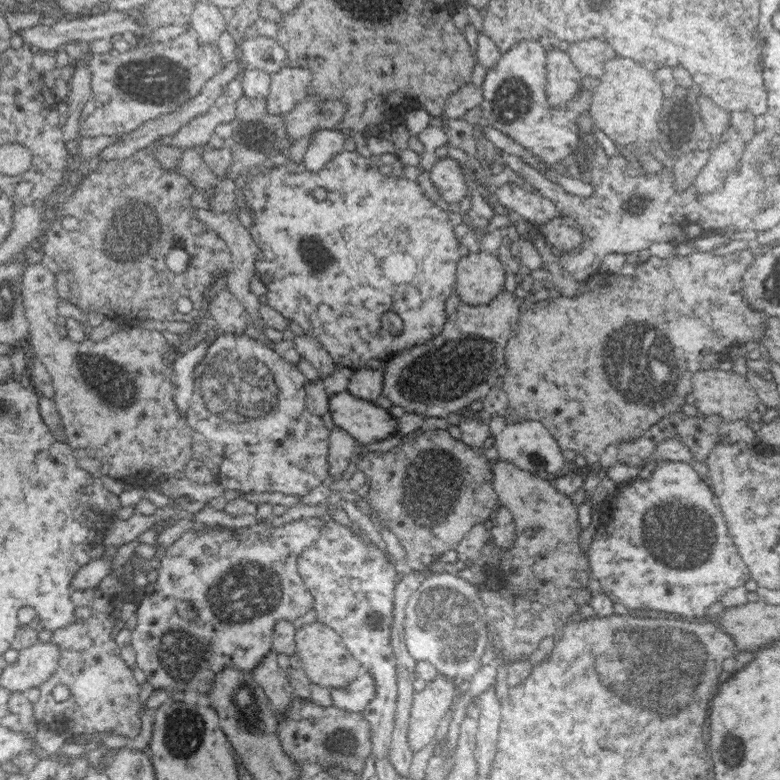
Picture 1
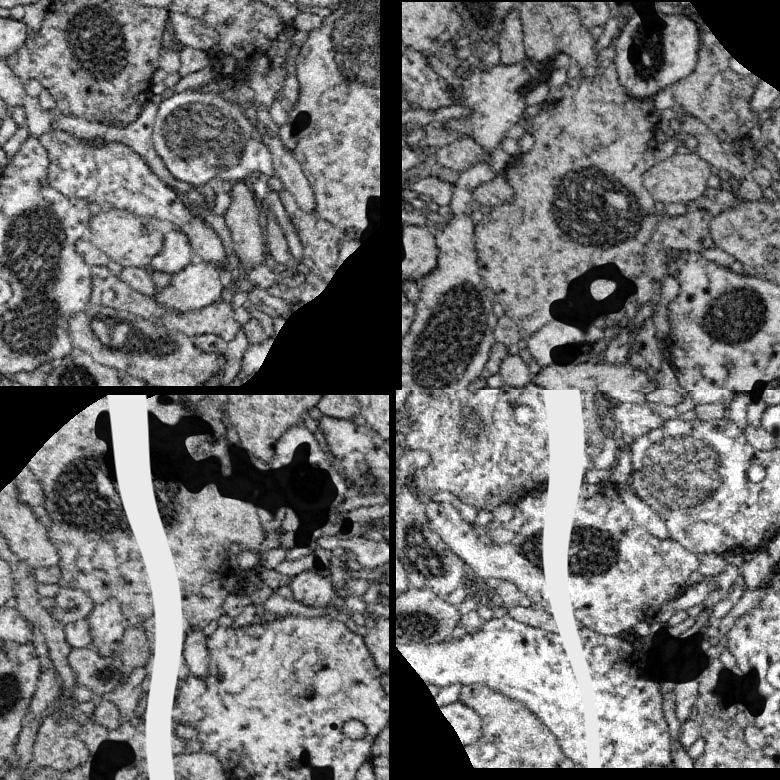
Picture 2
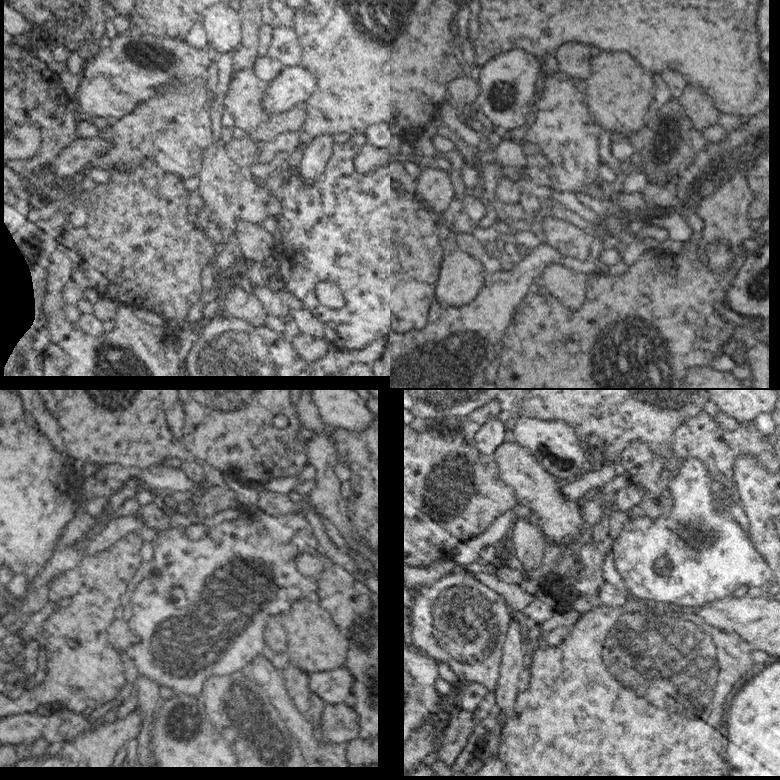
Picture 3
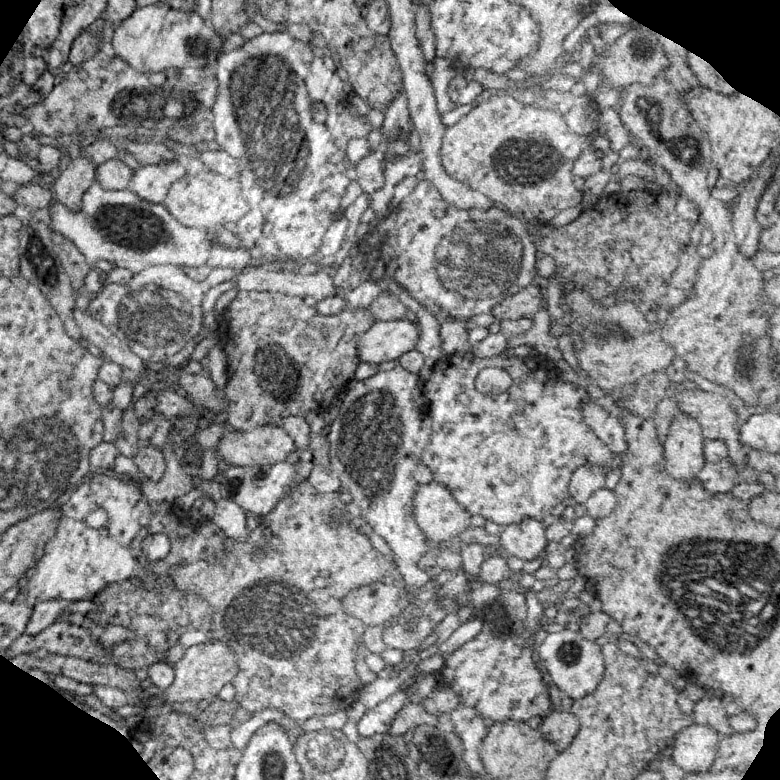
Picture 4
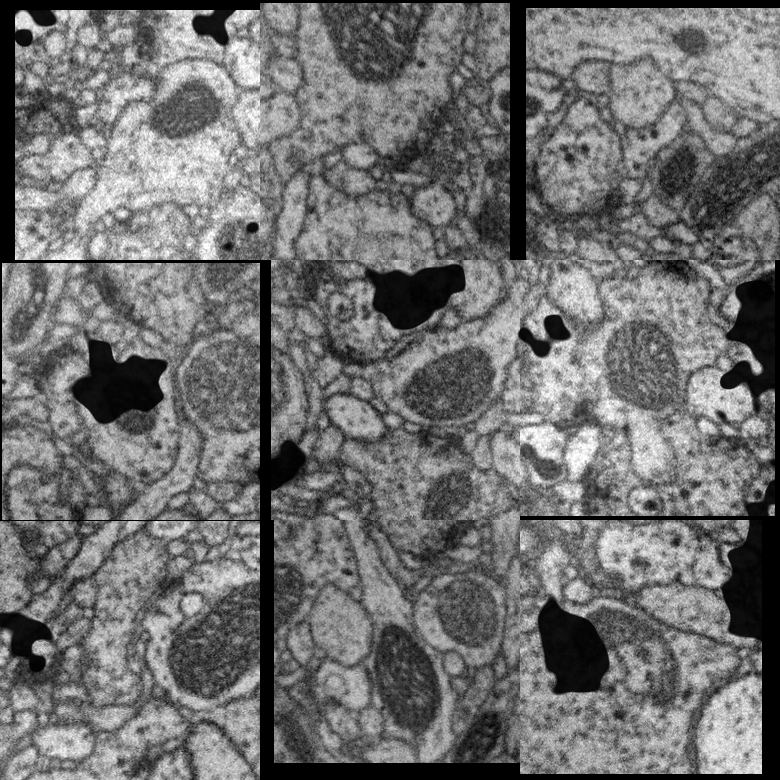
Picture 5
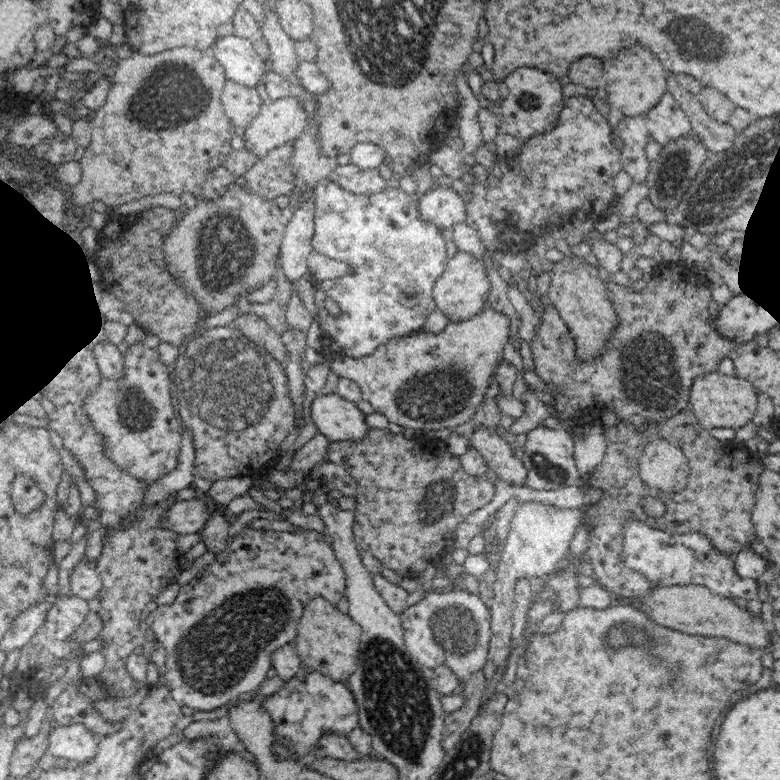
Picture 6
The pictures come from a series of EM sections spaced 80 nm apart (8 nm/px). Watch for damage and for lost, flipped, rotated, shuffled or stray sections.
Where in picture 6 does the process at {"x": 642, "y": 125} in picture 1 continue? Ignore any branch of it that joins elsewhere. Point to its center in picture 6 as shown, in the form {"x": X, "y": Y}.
{"x": 636, "y": 81}

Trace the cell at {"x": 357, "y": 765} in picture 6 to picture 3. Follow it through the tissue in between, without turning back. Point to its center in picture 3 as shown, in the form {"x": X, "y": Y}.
{"x": 364, "y": 752}

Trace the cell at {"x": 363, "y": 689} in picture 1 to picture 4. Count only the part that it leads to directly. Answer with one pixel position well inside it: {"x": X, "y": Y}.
{"x": 151, "y": 182}

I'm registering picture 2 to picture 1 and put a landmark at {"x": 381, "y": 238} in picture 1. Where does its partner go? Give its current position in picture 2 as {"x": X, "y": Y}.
{"x": 294, "y": 672}

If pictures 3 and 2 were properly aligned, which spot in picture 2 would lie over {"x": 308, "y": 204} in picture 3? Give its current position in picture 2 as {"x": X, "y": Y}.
{"x": 224, "y": 706}

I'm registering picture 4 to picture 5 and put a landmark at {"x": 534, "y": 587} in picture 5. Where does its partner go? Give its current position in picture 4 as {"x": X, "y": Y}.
{"x": 131, "y": 420}

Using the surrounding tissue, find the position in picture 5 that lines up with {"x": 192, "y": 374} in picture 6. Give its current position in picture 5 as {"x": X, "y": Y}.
{"x": 194, "y": 376}

